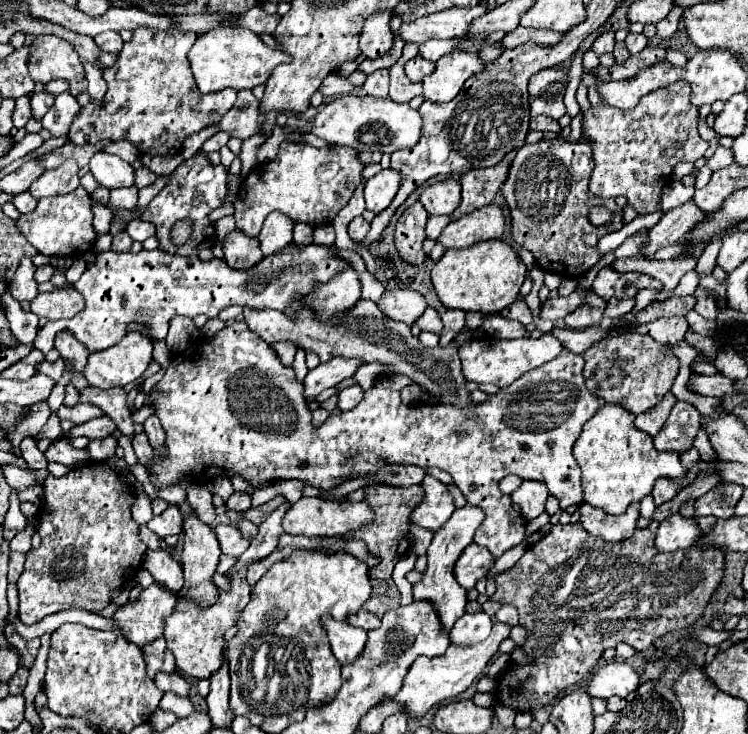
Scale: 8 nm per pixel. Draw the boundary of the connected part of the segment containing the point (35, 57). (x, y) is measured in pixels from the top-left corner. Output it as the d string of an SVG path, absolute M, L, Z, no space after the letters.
M38 35L30 45L30 53L32 61L28 69L32 81L46 85L52 79L66 79L74 97L86 89L84 67L78 59L76 49L68 41L56 35Z

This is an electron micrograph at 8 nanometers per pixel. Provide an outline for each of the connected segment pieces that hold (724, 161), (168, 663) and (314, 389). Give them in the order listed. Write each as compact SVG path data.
M718 147L716 153L706 161L706 165L716 171L716 169L722 169L722 167L728 167L732 163L732 151L726 149L726 147Z
M158 637L150 645L146 645L144 653L146 653L146 673L150 679L154 679L154 673L158 671L166 671L166 673L176 671L172 651L166 647L164 637Z
M334 357L326 363L320 363L316 369L308 371L306 379L304 379L304 387L306 387L306 397L308 401L314 401L314 397L328 389L328 387L336 387L340 381L352 377L358 367L362 365L362 359L344 359L344 357Z

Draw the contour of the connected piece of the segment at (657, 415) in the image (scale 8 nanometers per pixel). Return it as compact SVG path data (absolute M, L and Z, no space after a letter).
M666 393L664 399L662 399L658 405L654 405L654 407L648 409L646 413L638 415L638 417L634 419L634 425L636 425L640 431L648 433L650 437L656 437L658 431L662 429L664 421L668 419L668 413L670 413L670 409L672 409L674 403L676 403L676 397L674 397L672 393Z

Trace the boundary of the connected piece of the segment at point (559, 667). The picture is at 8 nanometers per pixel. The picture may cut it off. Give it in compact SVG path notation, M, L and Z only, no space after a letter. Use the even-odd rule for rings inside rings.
M556 523L548 535L530 545L518 563L496 575L496 593L490 597L518 607L520 625L528 631L522 651L534 665L510 665L498 679L498 701L514 711L538 711L554 701L558 691L584 681L596 667L600 655L620 641L632 645L636 651L648 649L658 637L676 629L690 627L702 617L710 595L722 581L724 553L720 549L688 549L676 553L660 553L654 545L650 529L636 529L634 535L620 543L608 543L602 537L592 537L580 523ZM664 607L680 607L680 617L670 619L672 611Z

